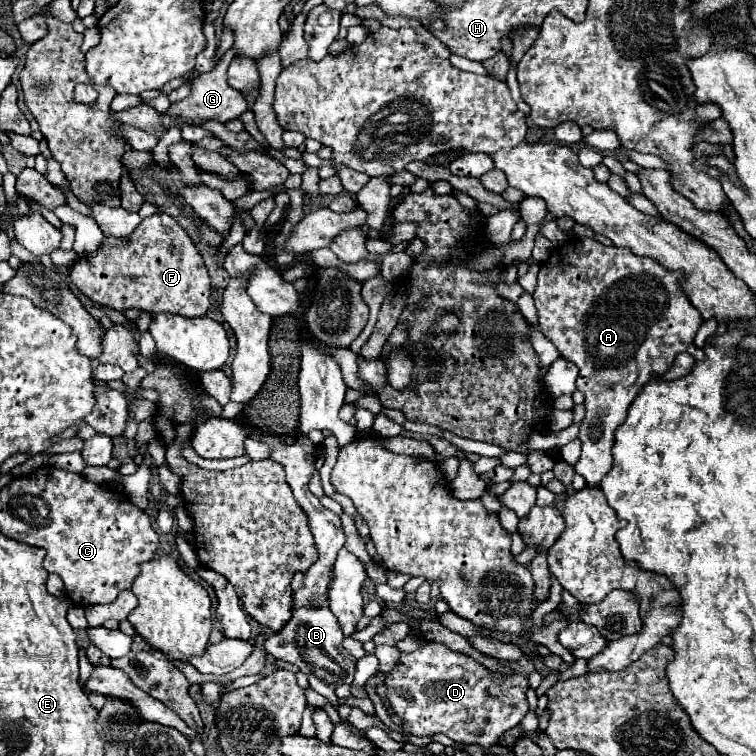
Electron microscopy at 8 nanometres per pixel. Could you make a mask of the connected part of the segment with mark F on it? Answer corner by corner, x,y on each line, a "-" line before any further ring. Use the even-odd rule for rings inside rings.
156,212
154,216
144,218
140,226
128,236
126,246
100,246
94,254
80,256
80,260
70,266
70,278
92,302
118,312
138,308
146,312
170,312
192,318
204,316
210,306
210,276
204,258
200,256
190,236
180,228
180,224
164,212

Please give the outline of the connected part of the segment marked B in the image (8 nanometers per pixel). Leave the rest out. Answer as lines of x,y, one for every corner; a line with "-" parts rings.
328,602
306,604
294,610
292,620
278,634
270,634
266,638
264,650
274,658
296,664
308,676
308,684
312,690
316,690
328,700
334,700
336,698
334,688
342,682
350,684
354,680
354,668
356,668
356,658
352,658
344,650
342,640
344,640
344,634
340,630
338,620
330,612

